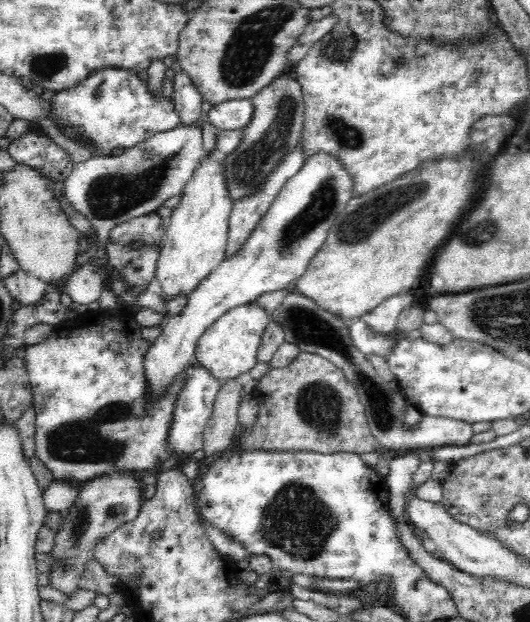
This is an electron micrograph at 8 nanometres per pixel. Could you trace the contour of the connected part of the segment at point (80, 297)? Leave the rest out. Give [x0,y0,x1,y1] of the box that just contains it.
[65,258,105,304]

